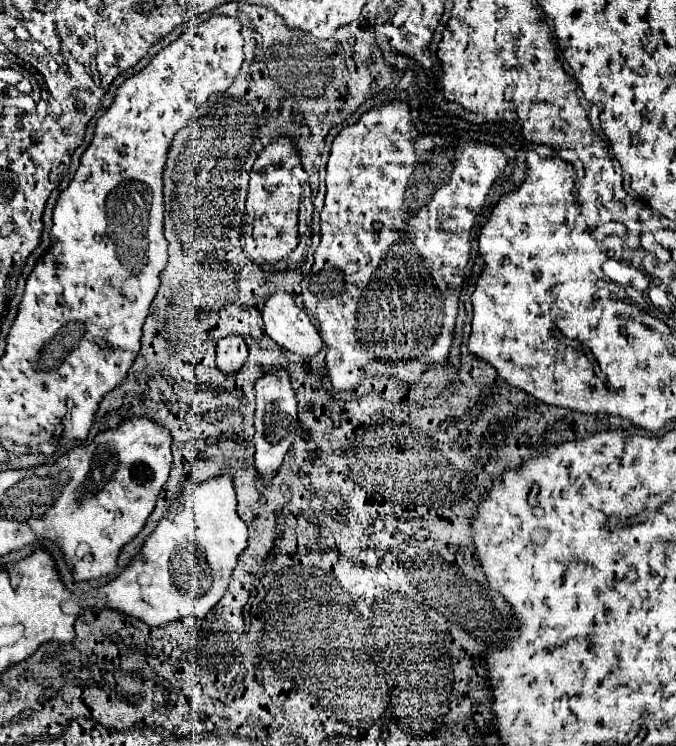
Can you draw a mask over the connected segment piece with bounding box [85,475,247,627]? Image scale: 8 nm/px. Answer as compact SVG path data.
M219 475L189 487L181 497L181 505L183 509L173 503L131 565L107 587L99 587L99 597L87 599L85 607L121 611L149 627L163 627L187 615L203 619L219 603L237 557L247 547L247 525L237 515L231 477Z

